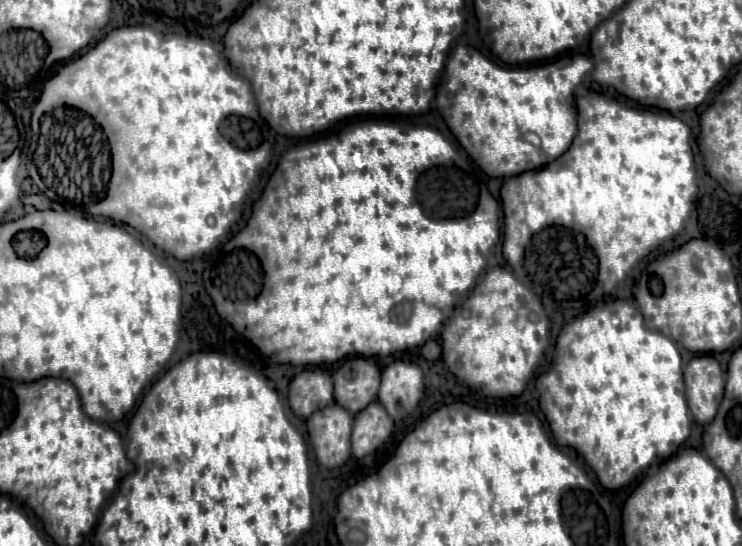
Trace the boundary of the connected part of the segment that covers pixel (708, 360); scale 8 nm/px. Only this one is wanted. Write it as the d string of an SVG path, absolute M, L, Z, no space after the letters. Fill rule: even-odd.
M709 355L693 357L685 369L685 395L699 425L709 425L715 419L723 393L725 379L721 365Z

